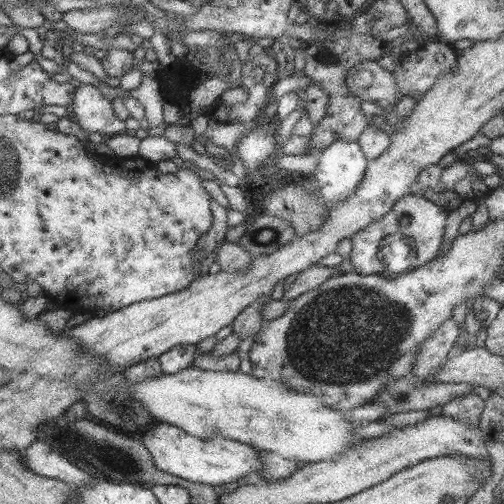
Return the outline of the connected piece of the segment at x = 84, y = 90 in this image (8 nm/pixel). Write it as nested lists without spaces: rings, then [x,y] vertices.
[[[80,84],[73,92],[73,119],[88,132],[102,136],[118,135],[123,130],[123,121],[117,119],[109,100],[91,84]]]

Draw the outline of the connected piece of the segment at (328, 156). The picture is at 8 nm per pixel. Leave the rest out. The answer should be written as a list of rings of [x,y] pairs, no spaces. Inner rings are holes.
[[[337,140],[320,152],[315,173],[310,178],[326,206],[353,194],[353,189],[362,182],[366,161],[358,140]]]

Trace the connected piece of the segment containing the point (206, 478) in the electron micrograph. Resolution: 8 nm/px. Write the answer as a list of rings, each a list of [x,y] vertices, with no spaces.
[[[155,423],[143,434],[142,446],[149,452],[153,465],[157,469],[178,476],[189,482],[201,483],[216,488],[217,486],[235,482],[243,476],[257,473],[261,466],[258,451],[242,443],[215,436],[213,439],[197,439],[181,428],[167,424]]]

